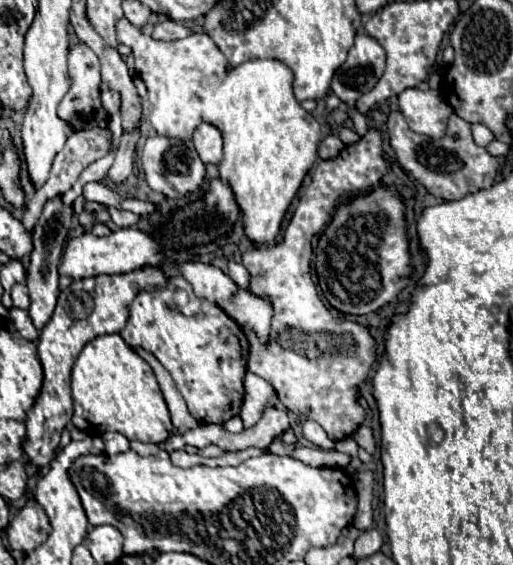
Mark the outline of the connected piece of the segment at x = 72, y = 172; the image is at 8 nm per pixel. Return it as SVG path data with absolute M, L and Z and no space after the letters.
M78 131L74 135L68 137L64 149L56 155L54 163L52 163L52 171L48 181L36 191L36 195L26 203L24 213L22 213L22 225L26 231L32 231L36 221L42 215L44 203L58 197L60 193L68 191L78 175L96 159L100 159L104 155L102 149L92 149L90 139L94 135L88 131Z

